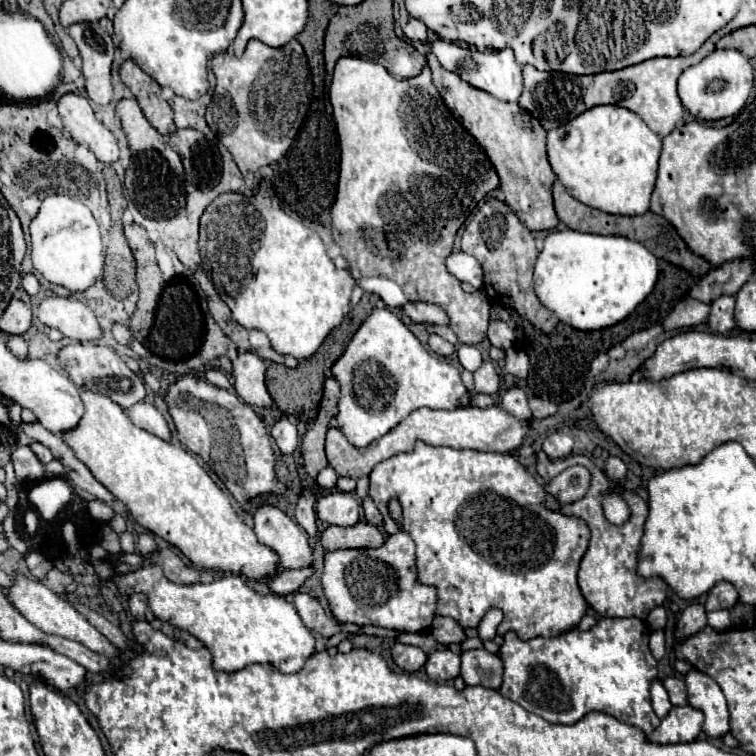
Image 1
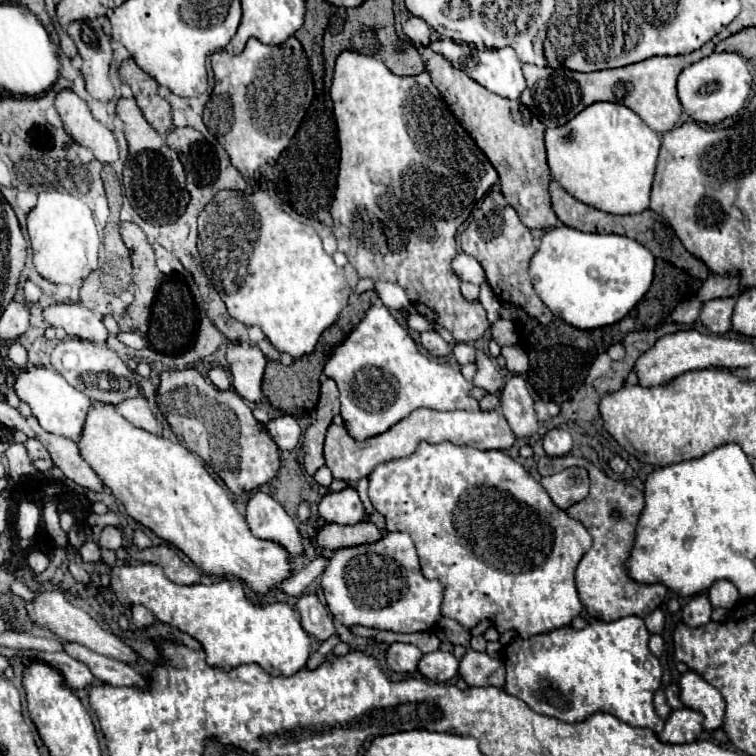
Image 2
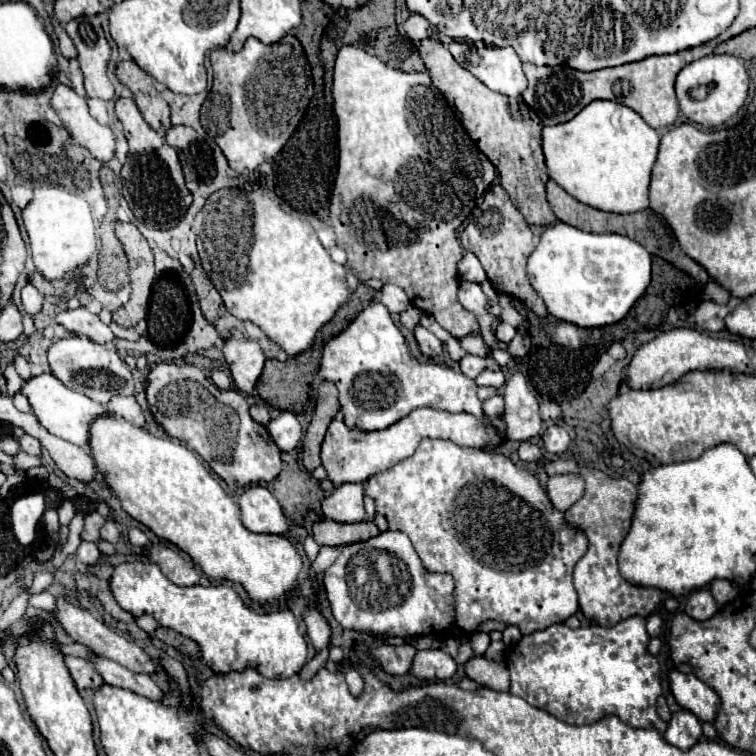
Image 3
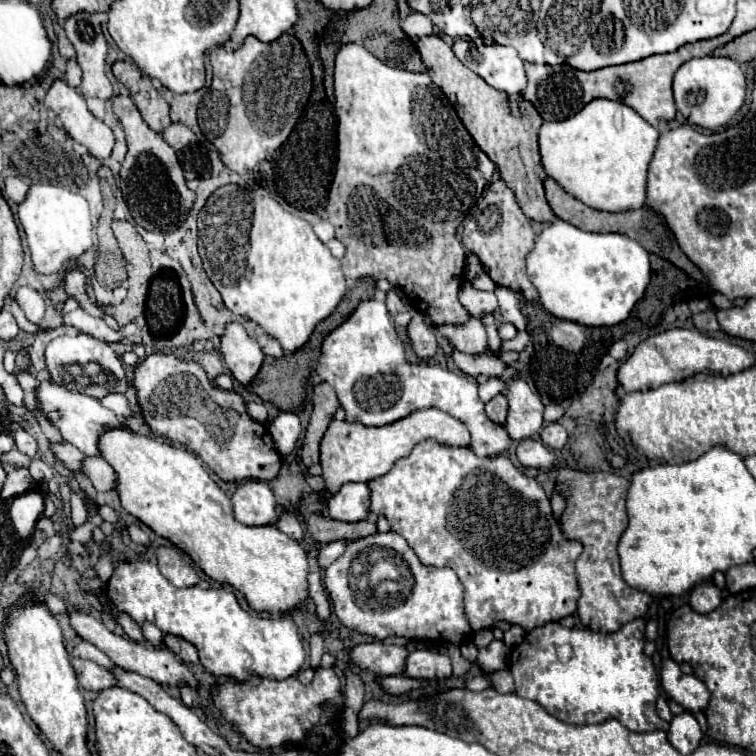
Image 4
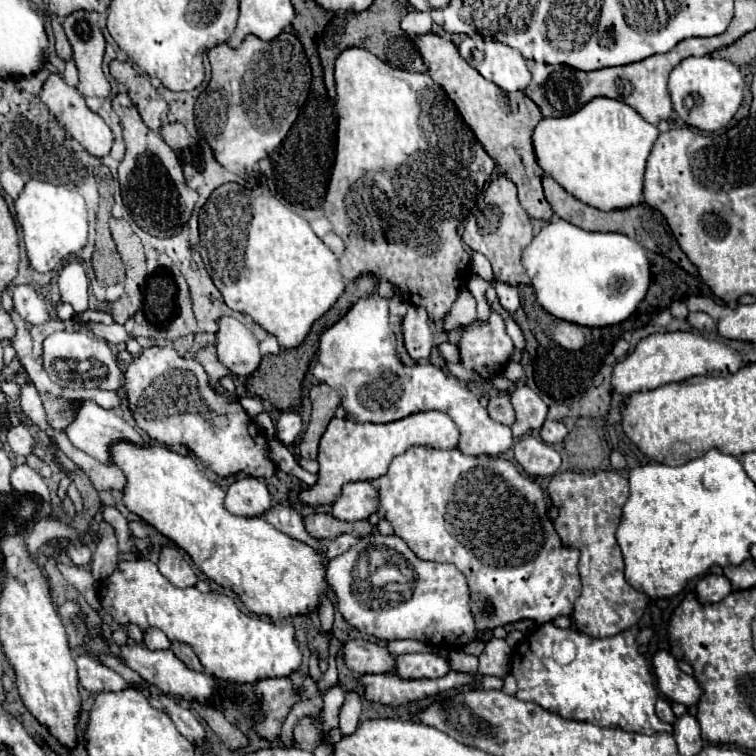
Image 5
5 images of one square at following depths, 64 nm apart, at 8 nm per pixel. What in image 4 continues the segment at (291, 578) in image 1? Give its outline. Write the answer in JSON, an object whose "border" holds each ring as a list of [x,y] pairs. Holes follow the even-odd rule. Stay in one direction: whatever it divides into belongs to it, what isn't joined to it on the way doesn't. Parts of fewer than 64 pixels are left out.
{"border":[[[334,540],[334,542],[328,542],[320,548],[320,554],[318,554],[318,564],[322,568],[330,566],[338,556],[342,556],[342,552],[346,550],[346,544],[348,540]]]}

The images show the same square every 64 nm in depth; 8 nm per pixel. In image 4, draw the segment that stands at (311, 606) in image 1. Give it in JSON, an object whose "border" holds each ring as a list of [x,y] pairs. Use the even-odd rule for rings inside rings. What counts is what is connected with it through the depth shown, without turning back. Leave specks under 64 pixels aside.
{"border":[[[314,634],[312,642],[310,642],[310,666],[312,666],[312,670],[318,670],[322,654],[324,654],[324,650],[322,650],[322,634]]]}

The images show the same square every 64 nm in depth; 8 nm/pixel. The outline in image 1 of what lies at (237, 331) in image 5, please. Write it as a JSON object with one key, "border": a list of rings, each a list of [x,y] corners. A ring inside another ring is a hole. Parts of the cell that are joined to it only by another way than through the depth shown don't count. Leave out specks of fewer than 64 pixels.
{"border":[[[238,352],[232,360],[232,376],[234,376],[234,388],[236,394],[250,406],[268,408],[272,406],[272,398],[266,390],[264,382],[266,374],[266,362],[254,352]]]}

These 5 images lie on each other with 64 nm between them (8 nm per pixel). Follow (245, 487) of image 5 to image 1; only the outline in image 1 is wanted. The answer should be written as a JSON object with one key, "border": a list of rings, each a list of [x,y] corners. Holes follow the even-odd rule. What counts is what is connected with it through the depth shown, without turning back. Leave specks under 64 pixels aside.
{"border":[[[262,502],[254,514],[254,534],[258,542],[270,546],[280,556],[282,568],[306,568],[312,566],[312,548],[306,532],[288,518],[278,506]]]}

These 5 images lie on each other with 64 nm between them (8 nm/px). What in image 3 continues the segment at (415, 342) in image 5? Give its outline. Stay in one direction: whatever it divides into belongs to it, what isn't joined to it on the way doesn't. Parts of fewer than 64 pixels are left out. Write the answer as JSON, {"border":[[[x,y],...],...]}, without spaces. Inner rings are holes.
{"border":[[[416,326],[414,328],[414,338],[416,338],[416,342],[418,342],[418,348],[420,348],[420,352],[424,354],[424,356],[428,356],[428,358],[434,358],[434,356],[438,356],[438,354],[442,354],[442,350],[444,350],[444,344],[432,334],[432,332],[428,332],[424,326]]]}

